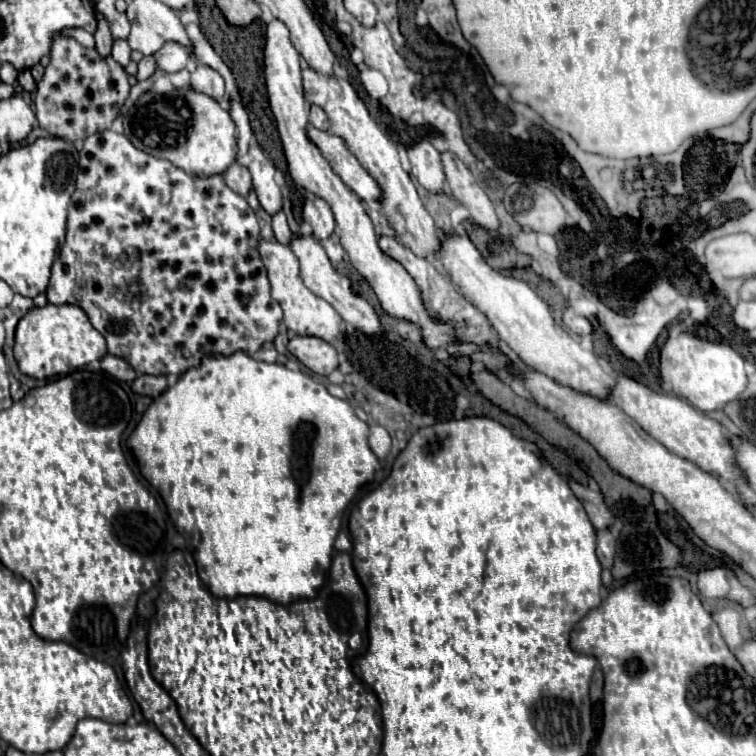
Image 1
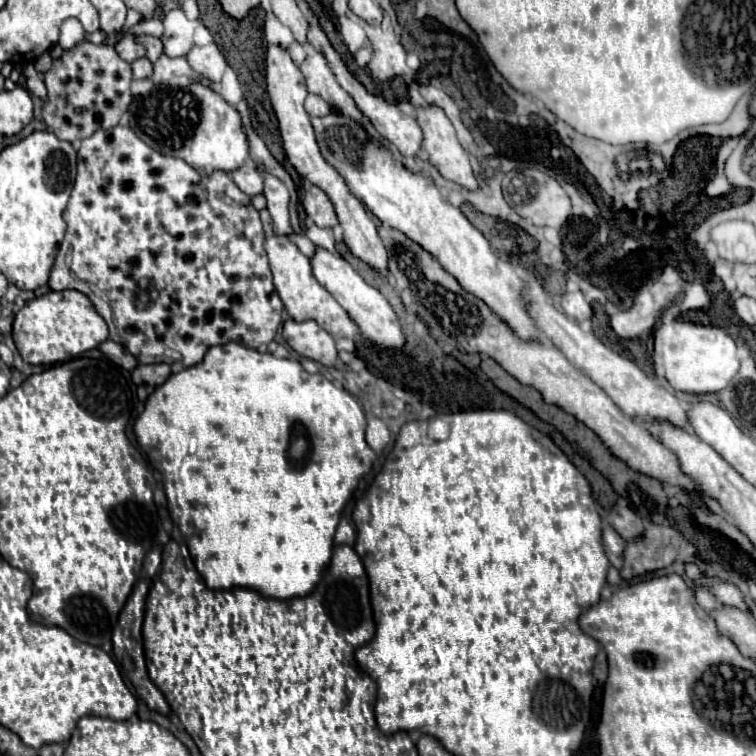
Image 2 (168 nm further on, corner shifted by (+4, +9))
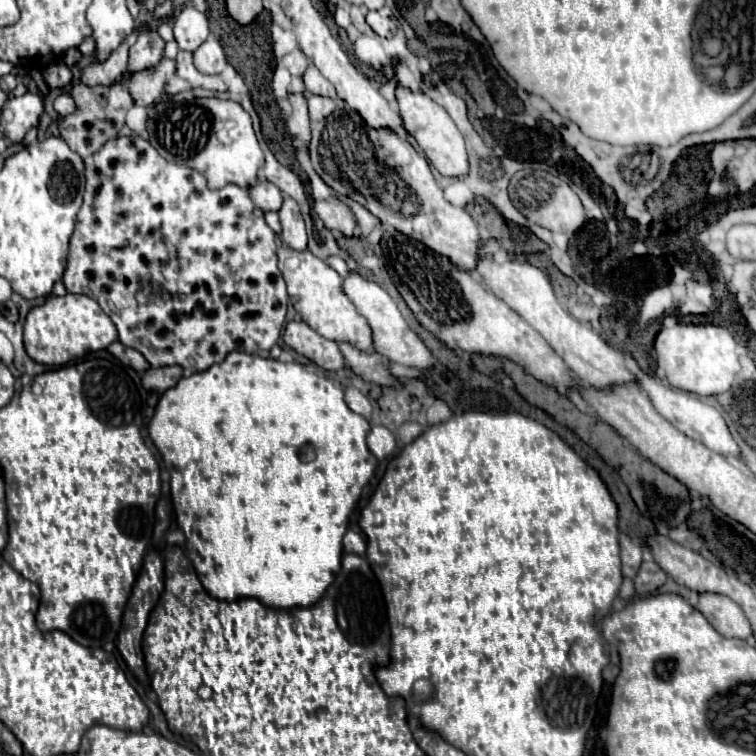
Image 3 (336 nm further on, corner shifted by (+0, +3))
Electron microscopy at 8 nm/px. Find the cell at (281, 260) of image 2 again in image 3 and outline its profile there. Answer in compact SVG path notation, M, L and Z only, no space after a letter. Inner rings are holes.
M290 247L278 249L278 265L288 285L288 295L294 301L294 309L302 315L302 319L324 337L340 343L346 341L360 351L368 351L372 347L372 329L368 321L356 311L354 303L342 291L342 277L322 259L314 257L310 251L294 251Z

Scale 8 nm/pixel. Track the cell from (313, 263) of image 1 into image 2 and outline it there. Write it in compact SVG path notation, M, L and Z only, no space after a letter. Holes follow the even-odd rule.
M316 247L316 253L310 257L310 265L312 265L312 275L318 279L318 283L322 283L322 287L326 287L330 295L334 295L338 305L350 315L350 319L354 319L354 323L358 325L360 333L366 339L374 341L378 347L384 347L384 349L398 349L404 345L404 335L400 331L396 313L390 307L390 303L380 295L380 291L370 287L352 269L352 265L346 259L342 259L340 255L332 255L322 247Z

